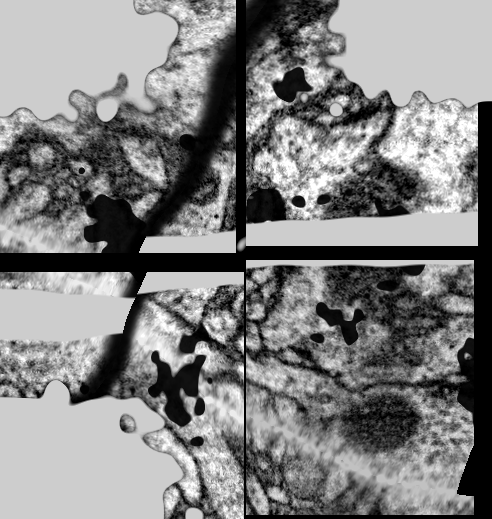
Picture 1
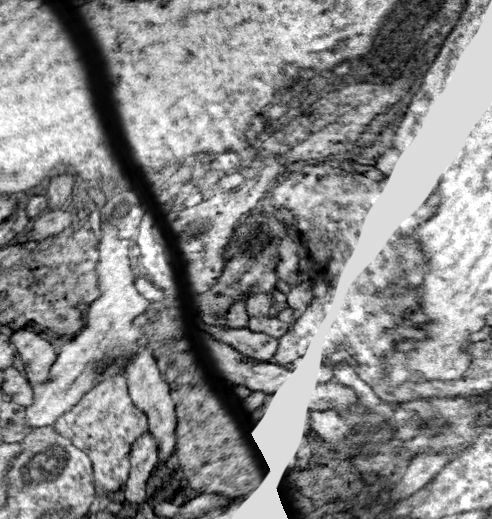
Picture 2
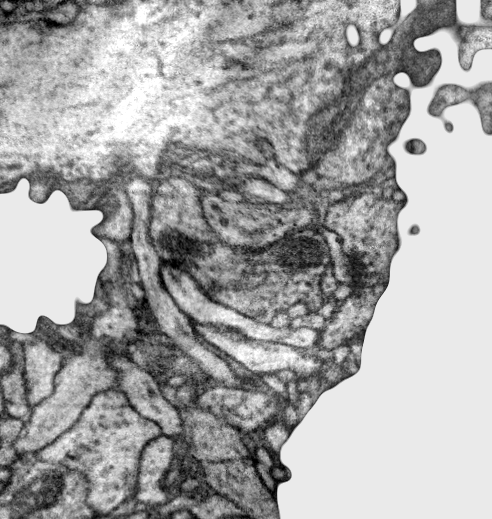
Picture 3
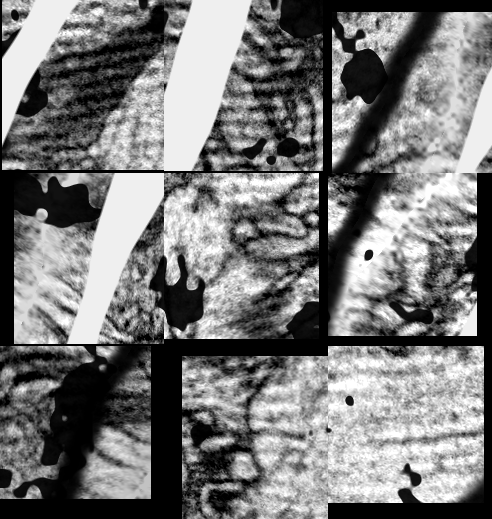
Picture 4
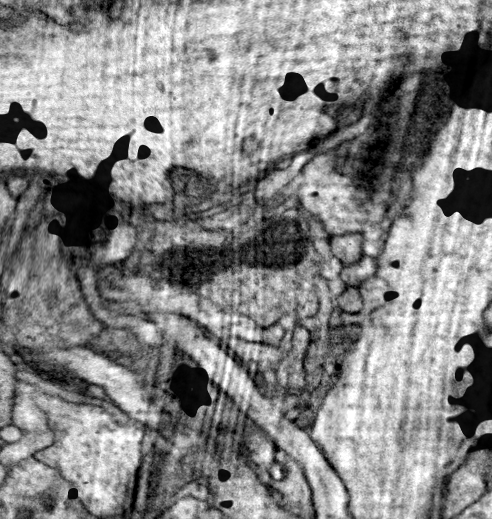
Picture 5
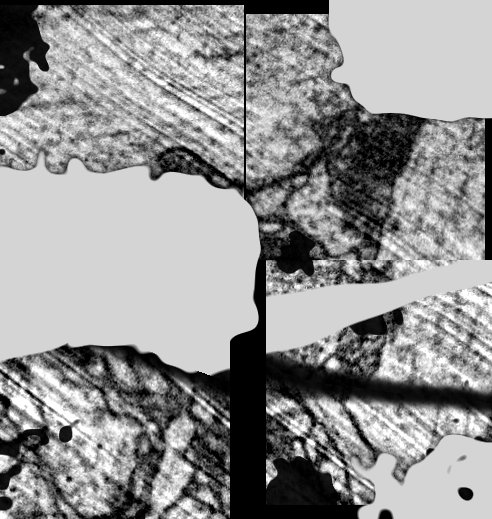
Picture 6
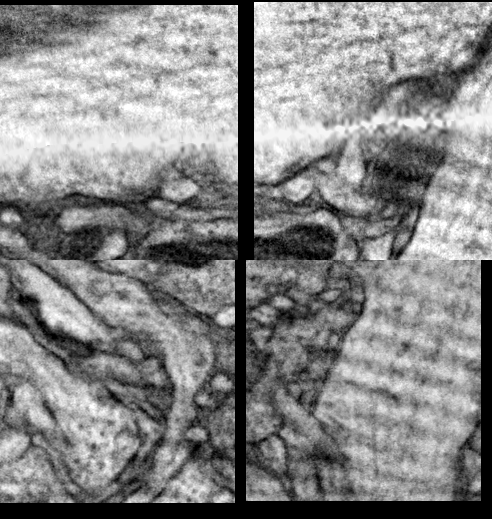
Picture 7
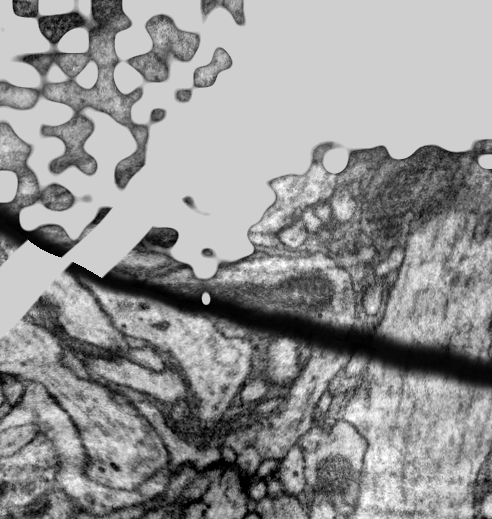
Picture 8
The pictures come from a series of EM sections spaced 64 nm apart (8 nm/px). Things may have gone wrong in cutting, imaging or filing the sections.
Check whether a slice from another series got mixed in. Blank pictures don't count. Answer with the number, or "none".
none

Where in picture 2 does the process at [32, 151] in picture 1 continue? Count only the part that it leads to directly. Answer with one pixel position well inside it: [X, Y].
[59, 193]

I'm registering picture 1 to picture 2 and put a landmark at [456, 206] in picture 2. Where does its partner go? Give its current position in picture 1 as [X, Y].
[402, 117]

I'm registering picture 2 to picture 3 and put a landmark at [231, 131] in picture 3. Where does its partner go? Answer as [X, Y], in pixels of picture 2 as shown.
[193, 135]

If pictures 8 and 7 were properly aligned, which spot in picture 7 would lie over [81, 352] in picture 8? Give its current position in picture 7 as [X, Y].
[63, 350]

